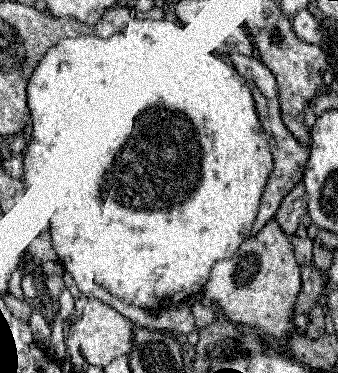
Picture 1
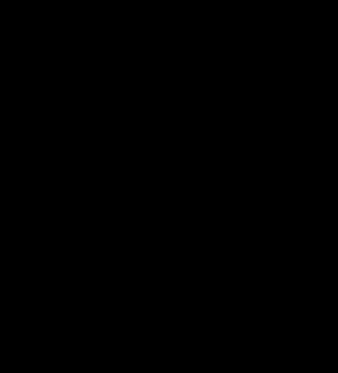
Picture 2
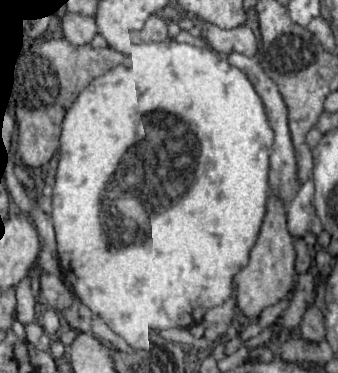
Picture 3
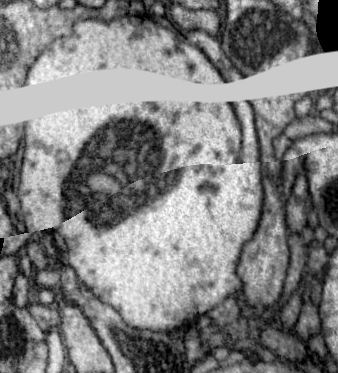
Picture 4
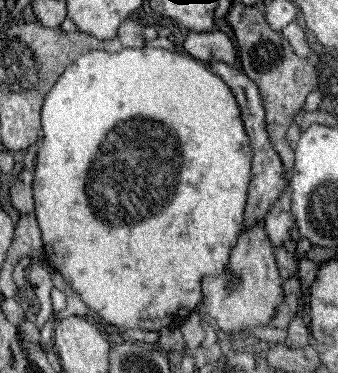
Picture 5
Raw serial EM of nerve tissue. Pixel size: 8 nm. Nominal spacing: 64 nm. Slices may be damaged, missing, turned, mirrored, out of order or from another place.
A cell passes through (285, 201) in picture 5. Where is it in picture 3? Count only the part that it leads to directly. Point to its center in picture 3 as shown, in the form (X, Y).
(300, 213)

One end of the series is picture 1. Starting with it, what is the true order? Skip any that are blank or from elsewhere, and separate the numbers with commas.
1, 5, 3, 4

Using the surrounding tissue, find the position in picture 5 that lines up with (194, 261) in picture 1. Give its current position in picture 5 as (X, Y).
(178, 274)

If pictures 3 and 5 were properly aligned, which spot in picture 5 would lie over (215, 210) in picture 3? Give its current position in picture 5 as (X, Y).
(195, 215)

